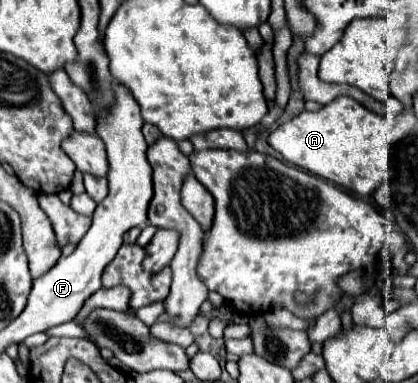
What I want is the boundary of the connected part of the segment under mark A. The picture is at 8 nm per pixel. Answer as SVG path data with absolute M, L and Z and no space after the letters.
M338 97L332 103L324 105L320 111L302 111L300 115L288 119L268 135L268 145L276 149L284 161L302 167L318 177L324 177L332 183L338 183L361 197L371 196L382 183L390 179L390 145L388 145L388 123L382 115L368 111L352 97Z

